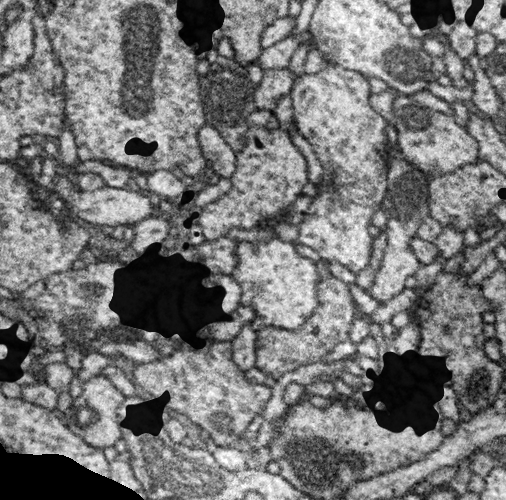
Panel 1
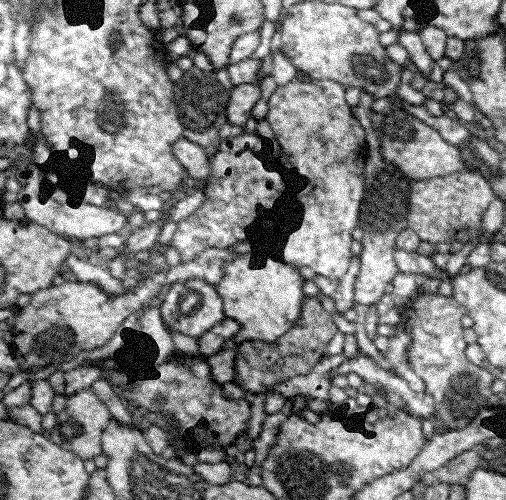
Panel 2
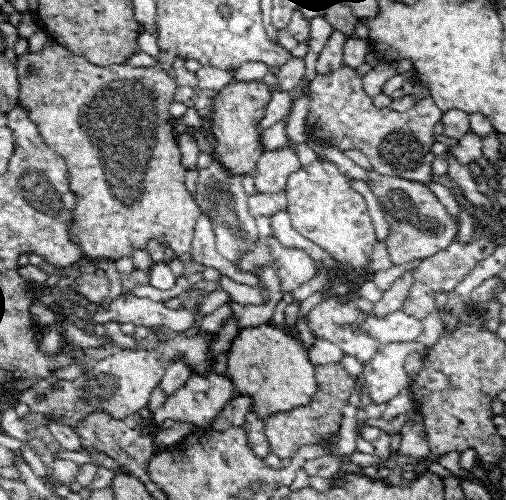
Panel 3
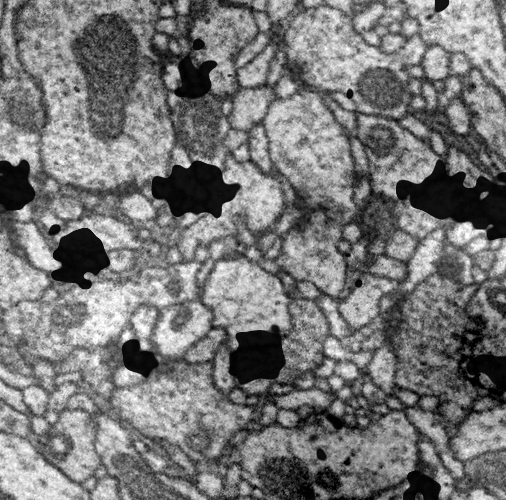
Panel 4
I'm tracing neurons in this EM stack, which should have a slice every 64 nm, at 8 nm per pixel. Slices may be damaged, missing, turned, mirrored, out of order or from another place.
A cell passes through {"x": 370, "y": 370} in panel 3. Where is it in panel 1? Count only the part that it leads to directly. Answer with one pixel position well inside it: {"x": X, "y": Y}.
{"x": 406, "y": 206}

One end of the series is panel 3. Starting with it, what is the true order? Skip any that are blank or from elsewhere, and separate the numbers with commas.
3, 4, 1, 2

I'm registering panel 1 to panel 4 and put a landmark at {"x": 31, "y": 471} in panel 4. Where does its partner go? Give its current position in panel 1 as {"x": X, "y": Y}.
{"x": 54, "y": 443}

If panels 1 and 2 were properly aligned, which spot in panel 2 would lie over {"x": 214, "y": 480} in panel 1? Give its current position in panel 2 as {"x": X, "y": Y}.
{"x": 199, "y": 493}

